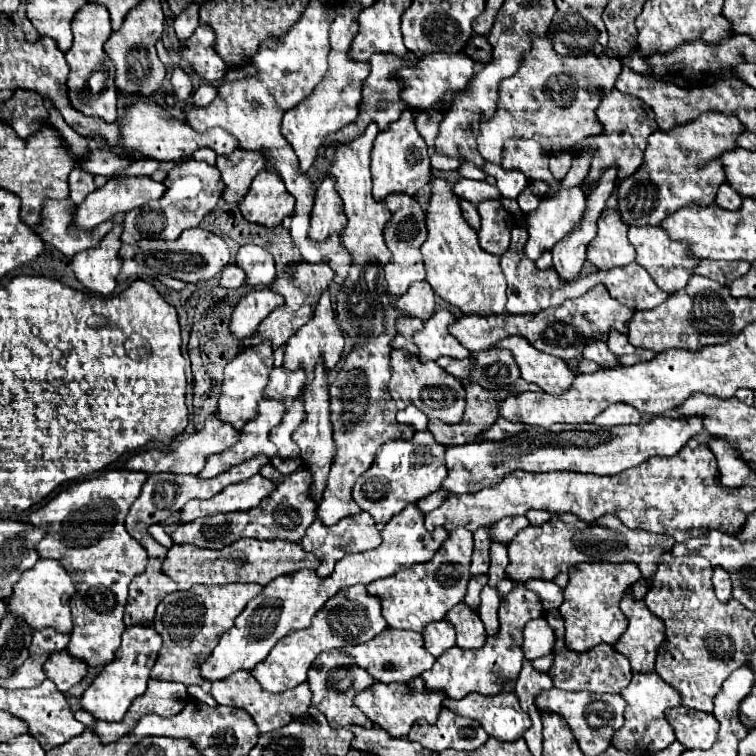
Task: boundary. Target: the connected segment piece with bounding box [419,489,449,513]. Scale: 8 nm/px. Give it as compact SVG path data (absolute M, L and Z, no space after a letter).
M437 489L435 493L431 493L431 495L427 495L427 497L423 497L423 501L419 501L419 507L423 509L423 513L429 513L429 511L433 511L433 509L437 509L445 499L447 499L449 495L447 495L447 491L443 491L443 489Z

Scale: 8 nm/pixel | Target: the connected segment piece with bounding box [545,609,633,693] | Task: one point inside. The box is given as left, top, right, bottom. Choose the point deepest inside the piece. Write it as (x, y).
(601, 670)

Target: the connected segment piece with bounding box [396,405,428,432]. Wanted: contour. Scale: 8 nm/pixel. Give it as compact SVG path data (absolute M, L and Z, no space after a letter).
M409 405L404 410L398 411L396 419L399 423L404 423L404 419L407 419L406 422L412 424L416 432L425 430L428 425L428 417L414 405Z

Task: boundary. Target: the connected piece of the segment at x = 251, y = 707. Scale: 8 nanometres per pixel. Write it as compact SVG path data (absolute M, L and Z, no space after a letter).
M239 669L231 677L213 681L209 685L209 693L213 695L213 699L219 705L231 705L231 707L247 709L247 713L251 713L251 717L257 723L261 733L267 733L267 731L273 731L273 729L279 729L279 727L291 723L295 717L307 713L307 709L311 707L311 689L309 689L307 681L297 685L295 689L289 689L283 693L269 693L259 685L259 681L247 669Z

